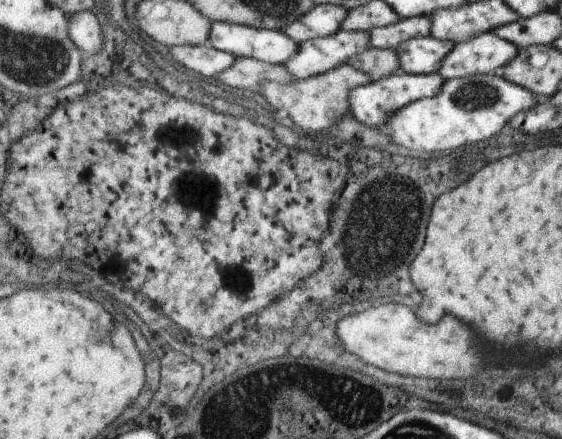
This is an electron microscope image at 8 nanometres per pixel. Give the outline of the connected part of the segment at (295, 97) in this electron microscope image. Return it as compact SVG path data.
M348 63L339 64L328 72L303 79L293 79L291 83L280 85L276 82L263 82L258 92L266 101L276 108L285 109L293 122L300 126L305 133L322 132L332 128L346 114L350 113L349 93L358 85L374 81L368 74L363 73Z

